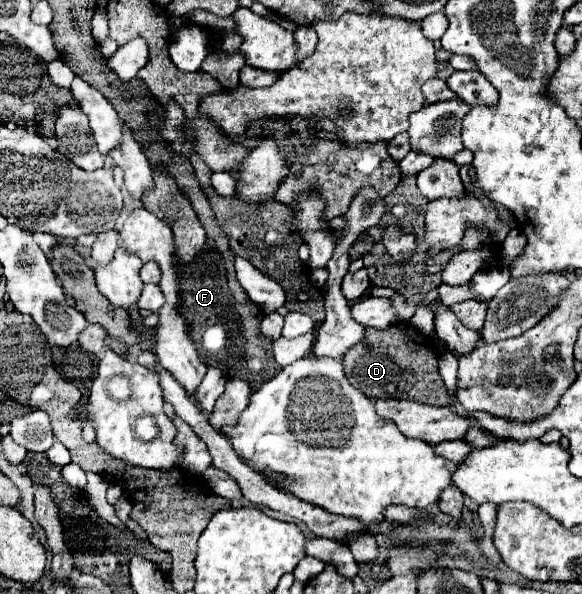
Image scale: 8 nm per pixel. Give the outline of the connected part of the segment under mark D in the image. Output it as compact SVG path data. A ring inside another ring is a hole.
M396 322L386 330L368 328L364 340L354 344L342 356L342 364L348 382L368 398L392 396L430 406L448 406L450 394L438 372L438 354L434 356L432 342L428 338L420 338L414 328L404 332L404 322Z

